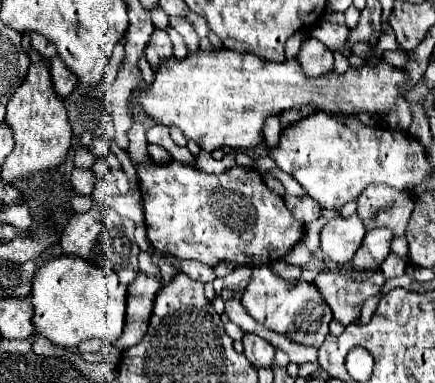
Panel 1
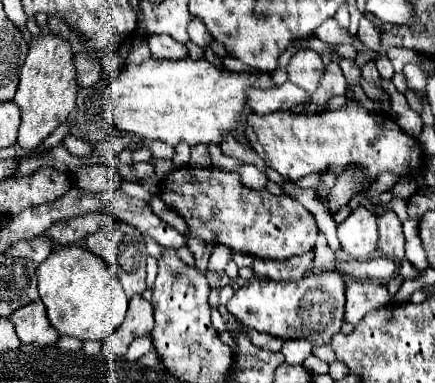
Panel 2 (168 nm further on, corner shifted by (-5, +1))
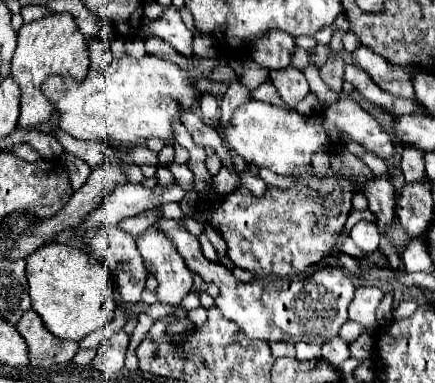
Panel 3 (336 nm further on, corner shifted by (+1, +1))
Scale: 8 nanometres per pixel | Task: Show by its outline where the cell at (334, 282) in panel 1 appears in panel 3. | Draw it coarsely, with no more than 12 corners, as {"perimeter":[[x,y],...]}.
{"perimeter":[[358,287],[348,317],[366,329],[378,327],[384,293]]}

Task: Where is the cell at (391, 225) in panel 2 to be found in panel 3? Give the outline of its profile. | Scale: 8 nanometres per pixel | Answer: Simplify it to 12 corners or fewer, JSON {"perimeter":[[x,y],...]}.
{"perimeter":[[386,177],[366,185],[368,209],[384,233],[394,221],[394,185]]}

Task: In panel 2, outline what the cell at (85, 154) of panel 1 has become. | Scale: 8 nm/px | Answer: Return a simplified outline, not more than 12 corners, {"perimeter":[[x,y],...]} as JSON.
{"perimeter":[[66,135],[62,145],[74,157],[88,157],[92,145]]}

